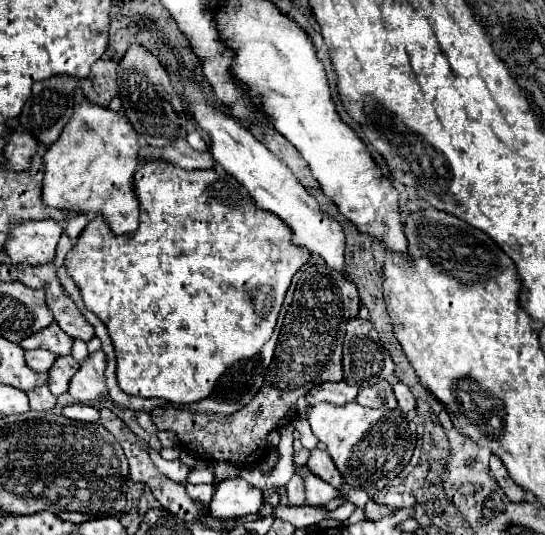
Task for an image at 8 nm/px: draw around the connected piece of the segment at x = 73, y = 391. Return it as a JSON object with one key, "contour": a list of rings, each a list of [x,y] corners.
{"contour":[[[94,351],[86,357],[86,361],[80,365],[76,375],[70,379],[68,393],[84,403],[84,401],[94,401],[100,395],[106,393],[104,385],[104,369],[106,369],[106,357],[102,351]]]}

